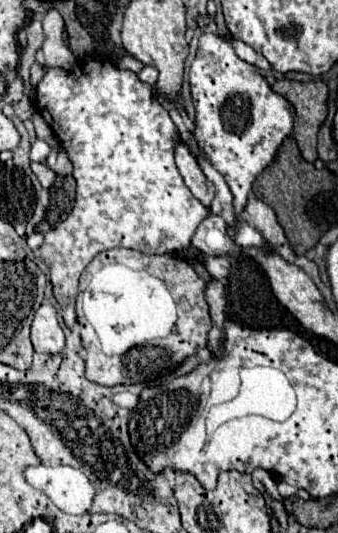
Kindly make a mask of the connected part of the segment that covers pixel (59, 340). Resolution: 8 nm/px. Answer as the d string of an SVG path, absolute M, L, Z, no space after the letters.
M43 301L31 325L31 343L39 353L59 353L65 347L65 335L57 321L57 311L49 301Z

